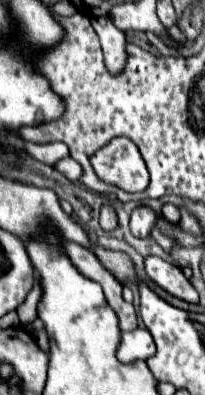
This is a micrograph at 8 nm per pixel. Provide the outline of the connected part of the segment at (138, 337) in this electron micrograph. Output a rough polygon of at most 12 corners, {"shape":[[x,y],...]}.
{"shape":[[143,328],[121,334],[117,360],[147,360],[155,342]]}

